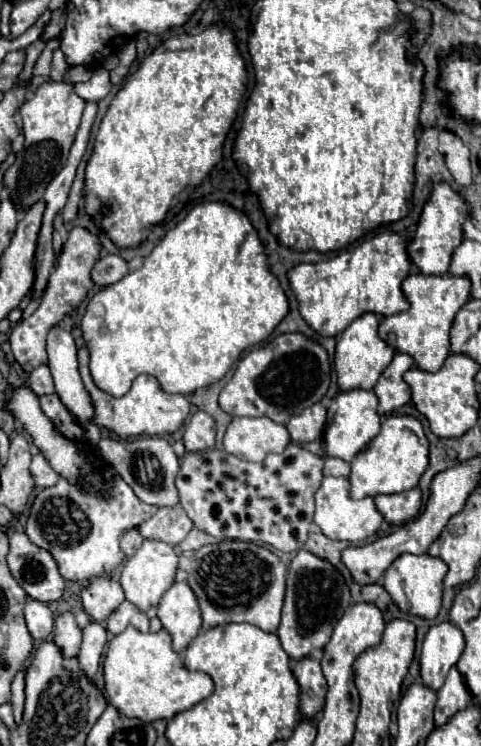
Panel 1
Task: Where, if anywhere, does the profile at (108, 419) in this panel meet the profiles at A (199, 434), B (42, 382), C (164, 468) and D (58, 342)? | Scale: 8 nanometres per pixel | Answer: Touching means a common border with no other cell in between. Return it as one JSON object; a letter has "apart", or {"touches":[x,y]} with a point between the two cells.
{"A":{"touches":[188,419]},"B":"apart","C":{"touches":[139,435]},"D":{"touches":[84,386]}}

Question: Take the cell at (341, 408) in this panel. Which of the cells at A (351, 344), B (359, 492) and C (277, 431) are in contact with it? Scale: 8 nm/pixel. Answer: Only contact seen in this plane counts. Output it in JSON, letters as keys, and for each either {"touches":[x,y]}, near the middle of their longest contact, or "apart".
{"A":{"touches":[356,388]},"B":{"touches":[369,442]},"C":"apart"}

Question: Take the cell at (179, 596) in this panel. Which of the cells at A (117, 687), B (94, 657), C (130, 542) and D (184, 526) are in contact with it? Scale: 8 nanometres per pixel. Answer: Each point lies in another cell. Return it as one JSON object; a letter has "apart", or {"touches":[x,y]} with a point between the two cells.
{"A":{"touches":[171,641]},"B":"apart","C":"apart","D":"apart"}

